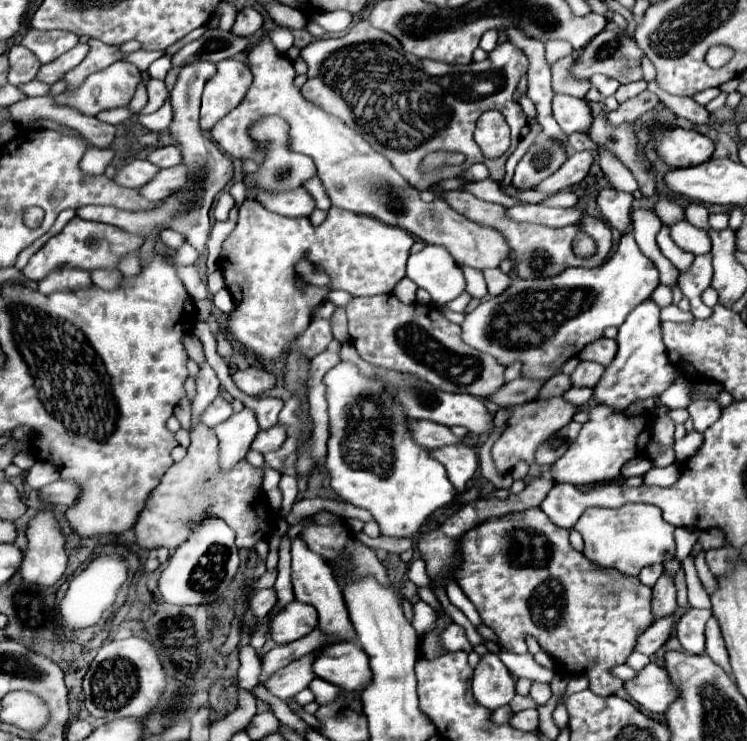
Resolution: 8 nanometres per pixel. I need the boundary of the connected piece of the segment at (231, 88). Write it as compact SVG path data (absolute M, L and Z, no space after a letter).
M223 60L217 64L217 74L207 80L201 102L201 130L211 130L217 120L229 114L241 104L247 88L251 86L253 74L245 62Z

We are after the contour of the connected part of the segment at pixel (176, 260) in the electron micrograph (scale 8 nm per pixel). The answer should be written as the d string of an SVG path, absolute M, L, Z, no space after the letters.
M183 244L173 256L171 256L171 262L173 264L193 264L197 260L197 254L195 254L195 248L191 248L191 244Z

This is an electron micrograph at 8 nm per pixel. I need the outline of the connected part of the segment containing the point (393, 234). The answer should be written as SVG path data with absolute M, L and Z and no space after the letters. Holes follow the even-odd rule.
M245 200L239 208L237 224L231 234L225 238L221 246L221 254L217 258L217 266L221 270L225 288L233 298L233 310L227 314L227 330L231 338L245 350L255 354L263 362L273 362L287 354L291 340L301 336L307 326L311 324L313 310L323 304L329 292L345 290L353 296L375 296L387 294L393 286L405 276L405 262L409 258L409 248L413 246L413 238L403 228L391 228L381 224L379 220L355 212L347 212L341 208L331 206L325 222L313 226L307 216L287 218L265 210L255 200ZM307 260L323 274L329 276L329 286L315 286L315 284L299 284L295 266Z

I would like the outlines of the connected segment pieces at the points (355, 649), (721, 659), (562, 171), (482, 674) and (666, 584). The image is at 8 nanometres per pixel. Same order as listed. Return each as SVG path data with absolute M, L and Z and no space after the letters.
M333 642L319 650L313 660L313 672L345 690L363 690L371 680L369 658L355 642Z
M711 616L711 618L707 620L705 638L707 638L705 654L731 676L731 666L729 666L729 656L727 656L725 640L723 640L723 636L721 636L721 628L719 628L719 622L715 620L715 616Z
M587 150L585 152L575 152L573 156L567 158L567 162L555 174L551 174L543 182L539 182L537 190L547 192L547 194L555 194L555 192L561 192L565 188L571 188L571 186L579 184L589 172L591 158L593 158L593 154L587 152Z
M487 652L481 656L473 672L473 696L489 710L497 710L513 700L513 676L497 654Z
M663 572L657 584L653 586L653 614L655 618L663 618L675 610L677 610L675 584L673 578L667 572Z

